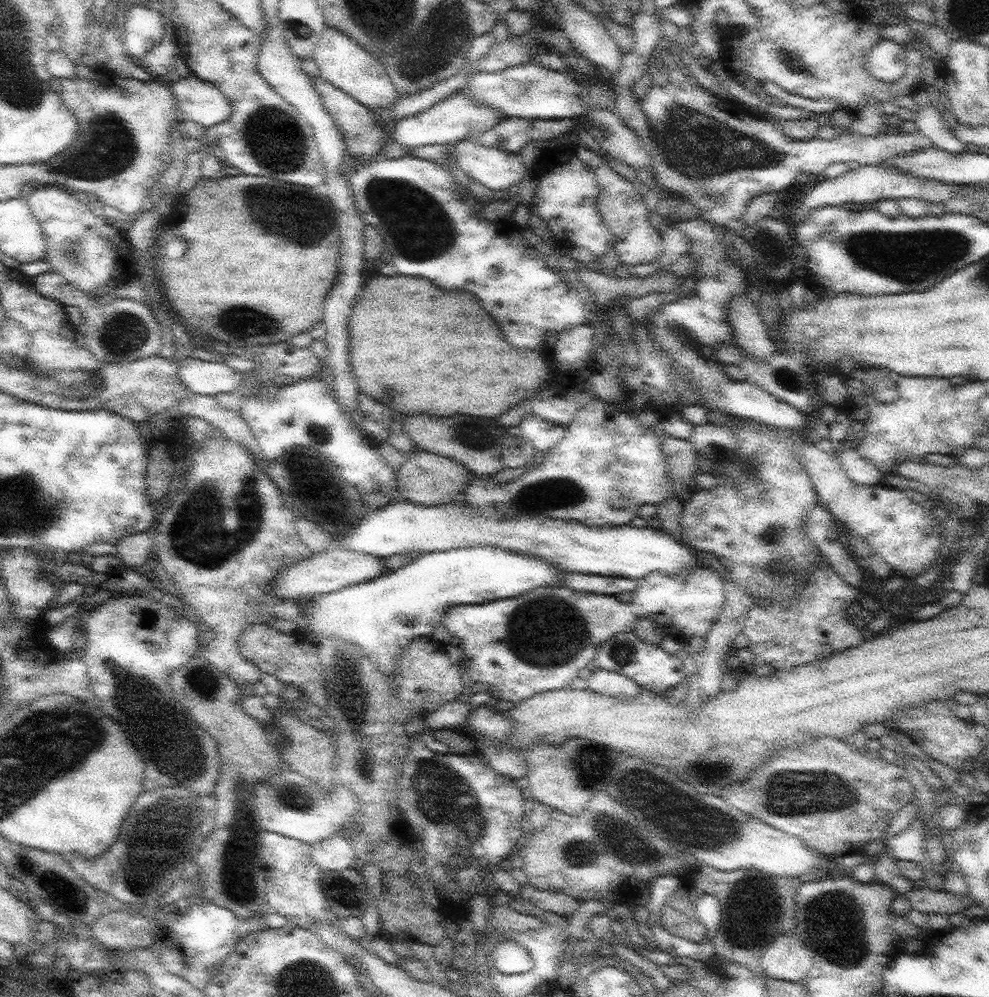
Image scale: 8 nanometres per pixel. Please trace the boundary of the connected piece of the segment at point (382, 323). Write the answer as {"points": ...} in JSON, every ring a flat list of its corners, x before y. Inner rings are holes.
{"points":[[374,276,372,280,365,282,361,290,362,294,356,299,352,316,350,316,350,362,356,374,359,390,368,396,376,398,383,405,386,404,392,410,398,410,402,416,412,416,420,412,428,412,432,416,452,416,452,414,468,414,468,416,486,416,496,418,504,414,508,408,516,406,520,400,532,396,536,398,536,389,545,387,550,378,550,366,546,362,547,352,528,352,528,350,516,350,508,346,504,340,504,334,500,332,500,326,486,314,480,300,474,294,468,292,454,292,446,294,426,278,404,278,404,276]]}

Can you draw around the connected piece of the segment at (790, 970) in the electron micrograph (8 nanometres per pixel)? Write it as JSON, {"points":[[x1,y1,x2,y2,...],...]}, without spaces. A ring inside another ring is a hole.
{"points":[[782,934,766,947,761,963,770,978,800,981,811,969,812,950,796,934]]}

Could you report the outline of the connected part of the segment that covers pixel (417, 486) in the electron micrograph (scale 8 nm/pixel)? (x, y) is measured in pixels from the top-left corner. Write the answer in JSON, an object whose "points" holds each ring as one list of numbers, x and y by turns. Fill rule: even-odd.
{"points":[[420,453,416,458,406,458,397,472,398,499,406,499,416,506,438,506,452,502,458,493,463,493,470,484,468,467,453,458]]}

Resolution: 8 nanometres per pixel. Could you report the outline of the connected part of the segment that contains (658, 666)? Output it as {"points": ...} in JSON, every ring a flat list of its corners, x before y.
{"points":[[634,630,616,633,603,642,597,650,594,662,600,664,604,670,625,674,638,682,640,686,654,692,664,692,672,686,680,686,684,679,688,679,683,667,682,655,668,653,658,644,642,642]]}

